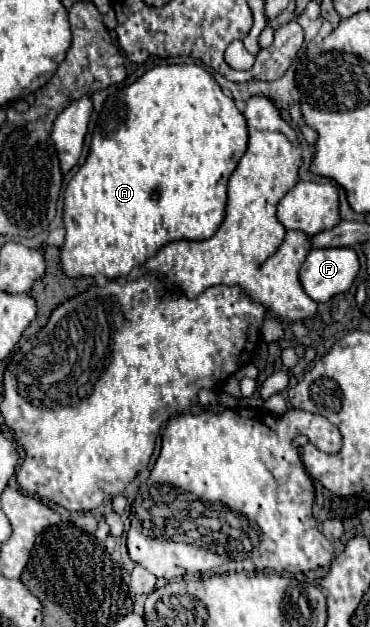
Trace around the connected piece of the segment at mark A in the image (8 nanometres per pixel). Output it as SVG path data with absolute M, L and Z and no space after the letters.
M198 64L156 66L134 84L108 96L104 112L98 114L88 158L64 192L66 240L60 248L64 274L68 278L94 274L110 280L124 278L168 242L210 238L224 220L226 184L246 152L246 144L246 118Z

